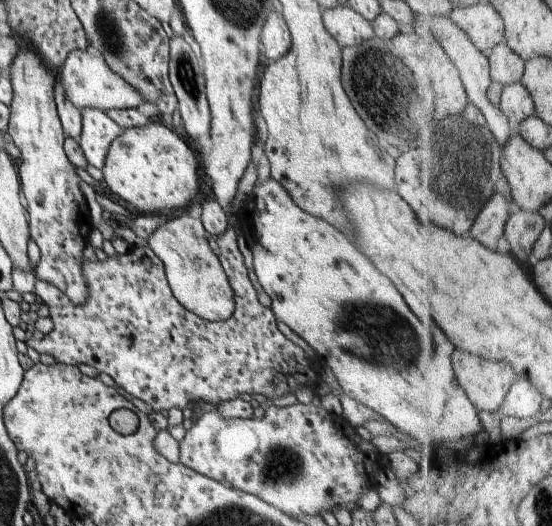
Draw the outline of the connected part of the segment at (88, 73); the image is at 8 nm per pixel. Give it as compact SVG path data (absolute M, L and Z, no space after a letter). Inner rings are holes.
M89 44L85 51L71 51L62 68L56 74L65 89L67 99L75 105L81 112L83 109L99 109L103 112L110 110L121 110L123 107L135 107L145 103L143 97L139 93L135 93L135 89L123 81L123 77L113 73L107 67L105 61L101 57L101 53L97 53Z

